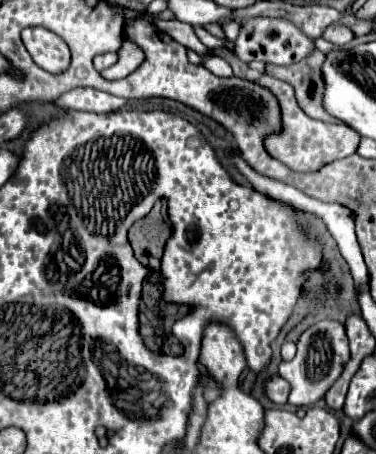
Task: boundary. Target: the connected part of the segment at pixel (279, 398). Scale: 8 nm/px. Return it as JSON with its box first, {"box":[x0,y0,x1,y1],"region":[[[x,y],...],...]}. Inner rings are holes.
{"box":[266,376,290,404],"region":[[[272,376],[266,381],[266,392],[268,392],[272,402],[286,404],[288,402],[288,394],[290,394],[290,384],[280,376]]]}

